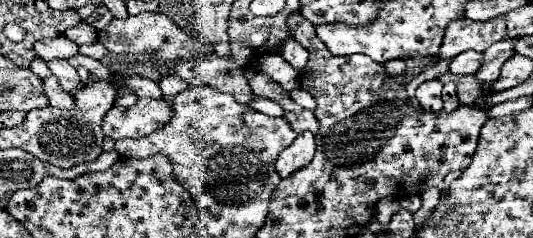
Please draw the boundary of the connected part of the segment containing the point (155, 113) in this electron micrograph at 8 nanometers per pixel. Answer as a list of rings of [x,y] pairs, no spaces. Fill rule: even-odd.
[[[138,99],[132,107],[112,107],[104,121],[102,131],[118,139],[140,139],[144,135],[150,135],[154,129],[160,129],[168,121],[172,121],[174,111],[172,107],[162,99]]]

